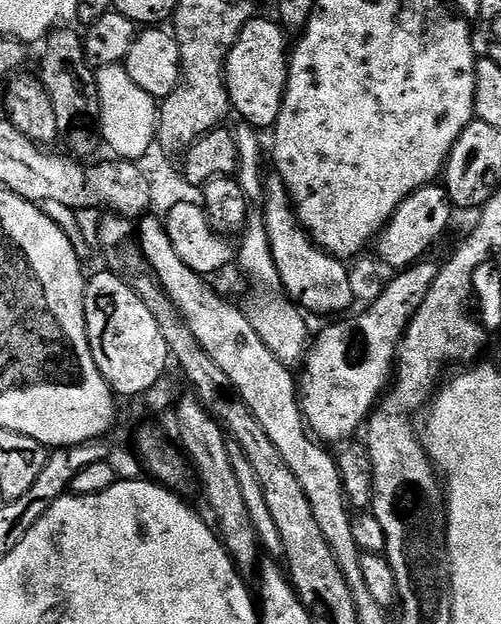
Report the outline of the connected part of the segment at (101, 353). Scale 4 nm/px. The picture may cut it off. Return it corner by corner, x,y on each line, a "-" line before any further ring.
102,273
90,275
87,278
87,291
85,292
87,339
91,345
91,355
103,379
109,383
116,395
124,394
124,399
130,400
144,394
165,377
168,373
169,351
165,344
165,336
161,336
161,328
157,324
153,312
149,312
147,305
116,274

